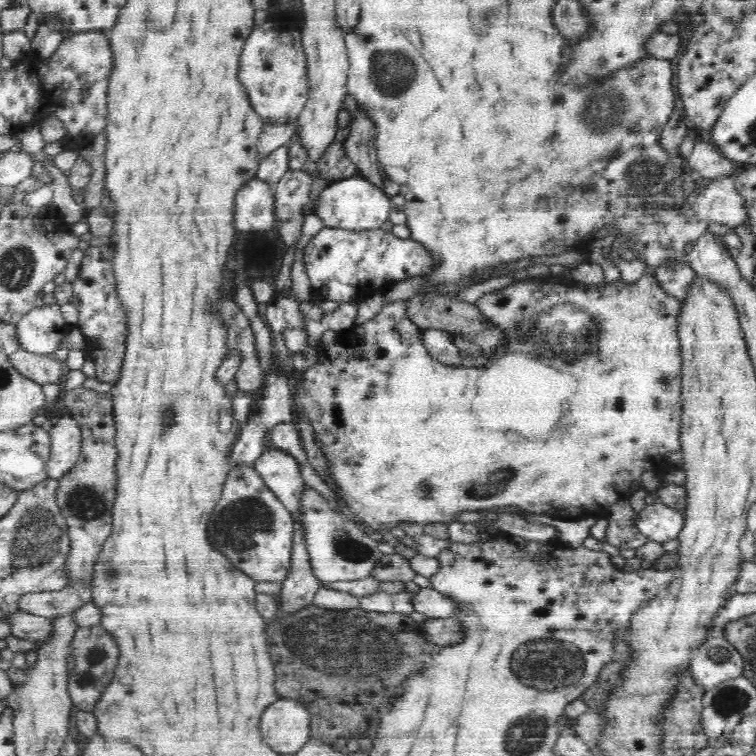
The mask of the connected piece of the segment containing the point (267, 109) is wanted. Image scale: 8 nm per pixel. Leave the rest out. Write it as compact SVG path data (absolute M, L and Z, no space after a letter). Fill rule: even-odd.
M258 28L250 36L241 54L242 80L246 80L250 103L262 118L264 126L297 124L310 102L306 57L298 40L298 32L276 36L276 30Z

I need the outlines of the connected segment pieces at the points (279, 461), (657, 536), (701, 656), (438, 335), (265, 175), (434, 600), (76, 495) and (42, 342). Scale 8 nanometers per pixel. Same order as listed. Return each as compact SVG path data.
M265 451L255 466L265 486L286 505L292 516L299 508L298 494L304 484L299 466L290 454L280 451Z
M656 501L645 506L635 524L636 529L648 540L665 543L682 534L685 518L673 508Z
M724 636L707 640L692 652L689 662L697 681L709 689L745 671L745 661L738 649Z
M424 330L419 332L420 346L426 347L431 357L442 364L457 364L461 366L463 356L452 342L449 333L443 330Z
M296 125L294 136L286 144L277 148L268 156L259 161L257 177L273 185L277 183L289 171L290 148L298 143L301 137L301 128Z
M420 588L418 592L407 593L412 611L418 612L427 619L450 618L454 612L454 603L450 599L436 593L432 588Z
M85 387L63 392L60 409L81 432L81 453L77 466L64 480L60 480L57 503L62 508L72 536L72 552L68 560L70 576L74 581L91 581L93 568L105 542L113 531L114 503L117 499L118 453L115 441L114 403L110 395Z
M58 303L35 306L26 313L17 326L17 335L27 353L54 355L68 338L72 325L66 323Z

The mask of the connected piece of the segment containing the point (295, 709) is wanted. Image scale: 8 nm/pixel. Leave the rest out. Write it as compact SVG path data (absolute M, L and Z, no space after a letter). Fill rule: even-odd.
M280 699L261 714L260 732L266 744L279 754L295 754L311 738L310 713L300 703Z

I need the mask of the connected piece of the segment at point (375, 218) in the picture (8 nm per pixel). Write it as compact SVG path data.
M356 175L332 183L325 188L319 199L313 202L312 211L324 224L326 230L348 232L376 231L388 220L388 214L393 210L390 198L370 184L368 180Z

